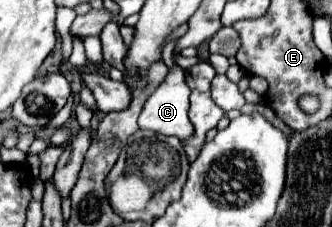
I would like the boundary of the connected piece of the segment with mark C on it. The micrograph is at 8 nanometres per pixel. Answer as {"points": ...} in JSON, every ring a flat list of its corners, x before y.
{"points":[[174,67,160,83,160,87,144,103,138,117,140,129,156,131,162,135,176,135,180,141,194,135,188,117,191,90,184,83,184,69]]}

